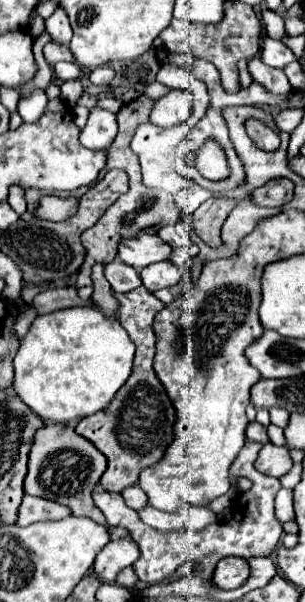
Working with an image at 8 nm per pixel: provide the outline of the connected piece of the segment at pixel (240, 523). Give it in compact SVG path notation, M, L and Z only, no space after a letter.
M245 441L243 449L239 451L237 459L231 465L231 475L239 475L239 477L247 477L253 481L253 487L245 493L239 495L235 509L237 511L229 521L221 521L215 525L209 525L203 533L173 533L173 535L161 535L157 529L145 525L139 517L137 511L133 511L131 507L125 505L123 497L119 493L93 493L93 501L95 505L101 509L101 513L105 515L109 525L119 525L125 527L133 541L139 547L139 559L133 563L135 575L139 577L139 581L155 585L155 583L163 583L165 579L169 579L183 563L187 561L195 561L199 571L197 575L205 581L211 581L215 565L219 559L223 557L243 557L243 559L251 559L251 557L269 557L271 551L277 547L279 539L281 539L281 523L275 517L275 493L279 491L279 481L265 477L261 473L257 473L257 469L253 467L253 461L257 459L257 453L261 449L261 443L251 443Z

